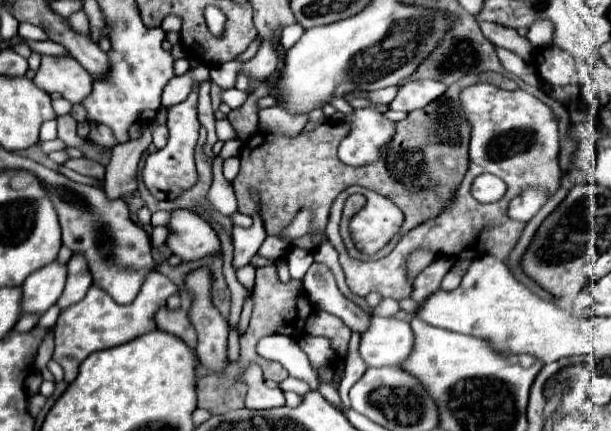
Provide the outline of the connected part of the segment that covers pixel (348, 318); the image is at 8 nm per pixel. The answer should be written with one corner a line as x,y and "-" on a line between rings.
314,262
310,270
304,276
304,288
310,298
310,302
318,310
326,310
334,316
338,316
346,326
350,326
352,332
364,334
370,326
370,314
364,312
358,304
344,298
342,292
336,286
334,274
328,266

